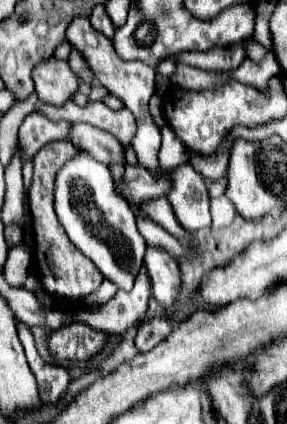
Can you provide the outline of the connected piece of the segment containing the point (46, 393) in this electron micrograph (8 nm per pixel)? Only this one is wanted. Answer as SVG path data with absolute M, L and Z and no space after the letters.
M22 322L16 324L18 326L18 334L20 334L20 340L22 340L22 346L26 350L26 358L28 358L28 364L38 380L38 392L40 392L40 400L44 404L58 404L70 382L72 382L72 374L70 370L62 368L62 366L52 366L52 364L46 364L38 352L36 352L36 346L34 346L34 340L32 340L32 334L30 334L30 328Z

